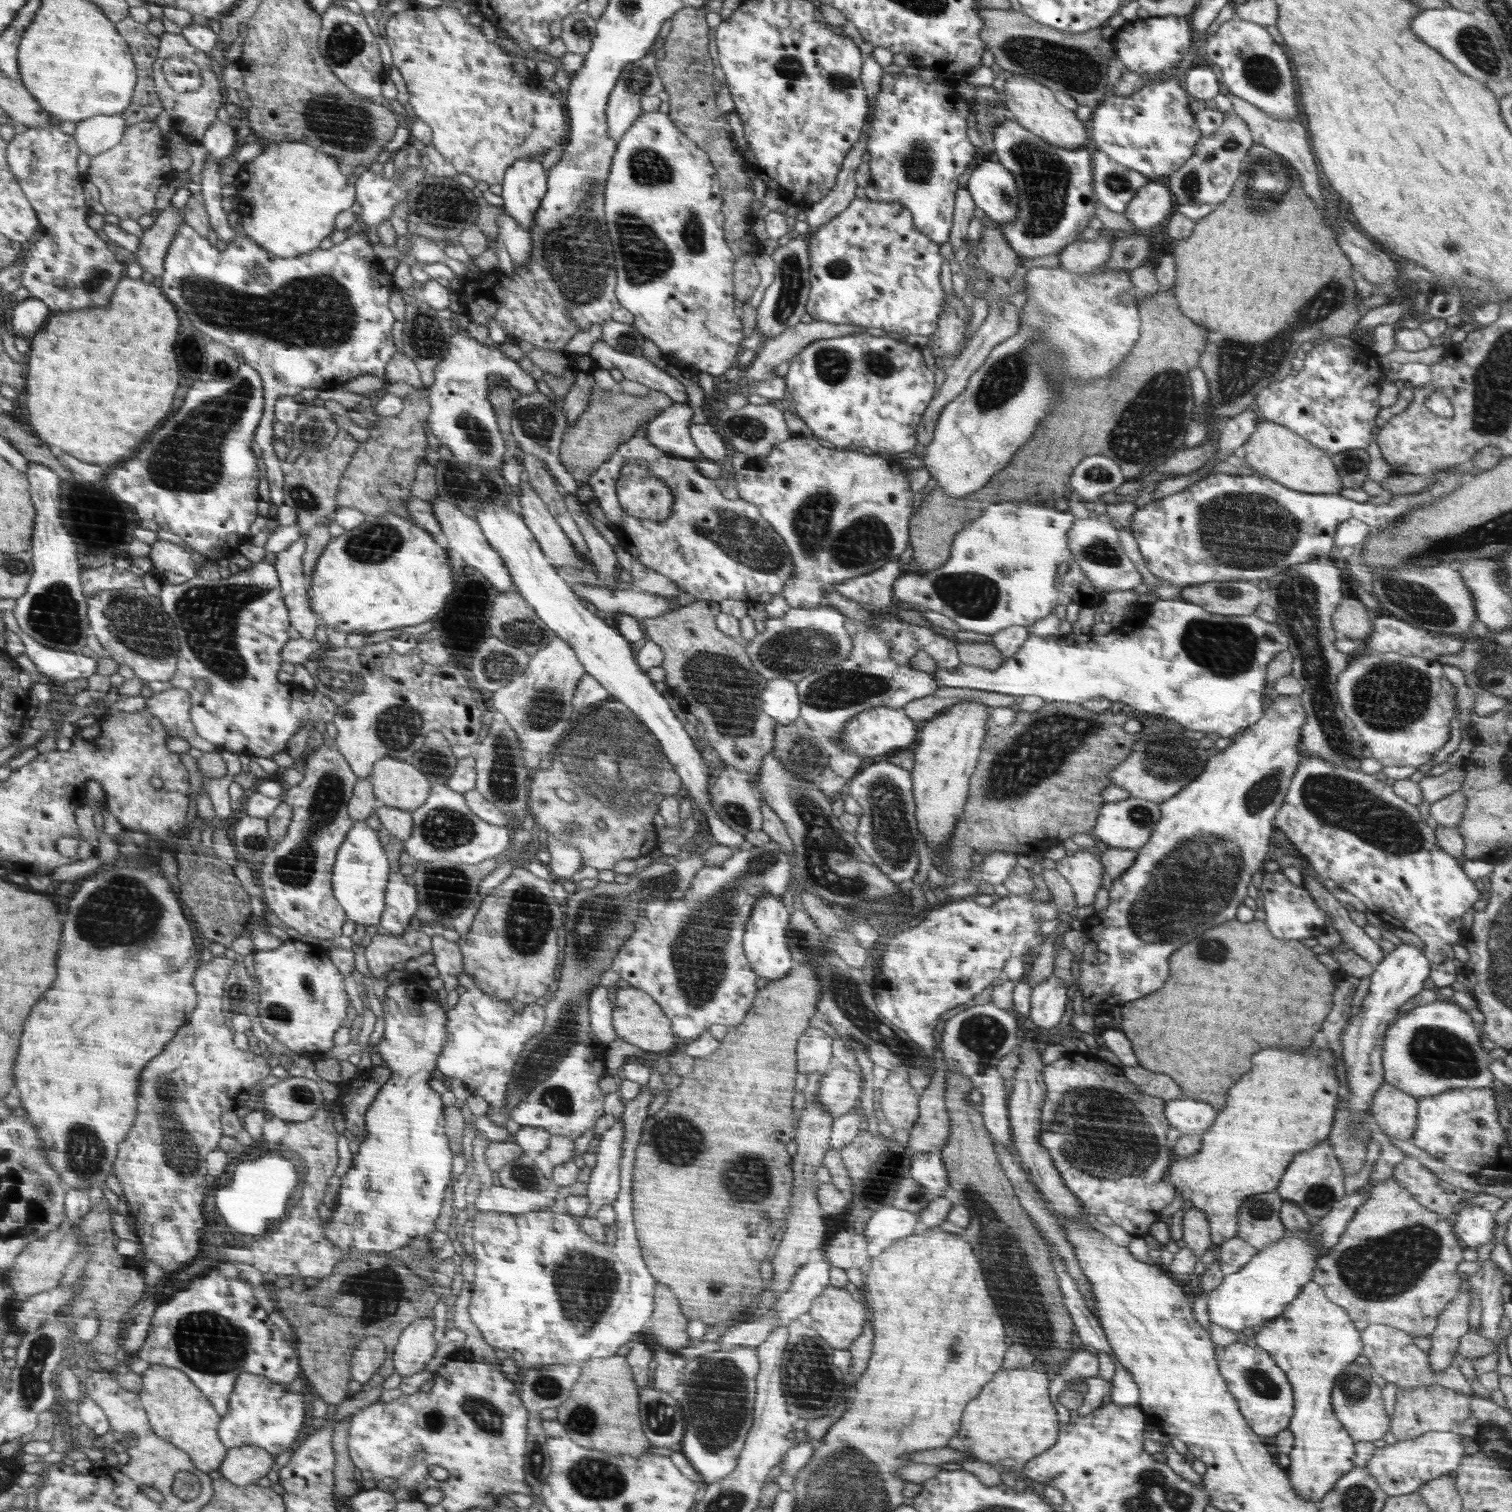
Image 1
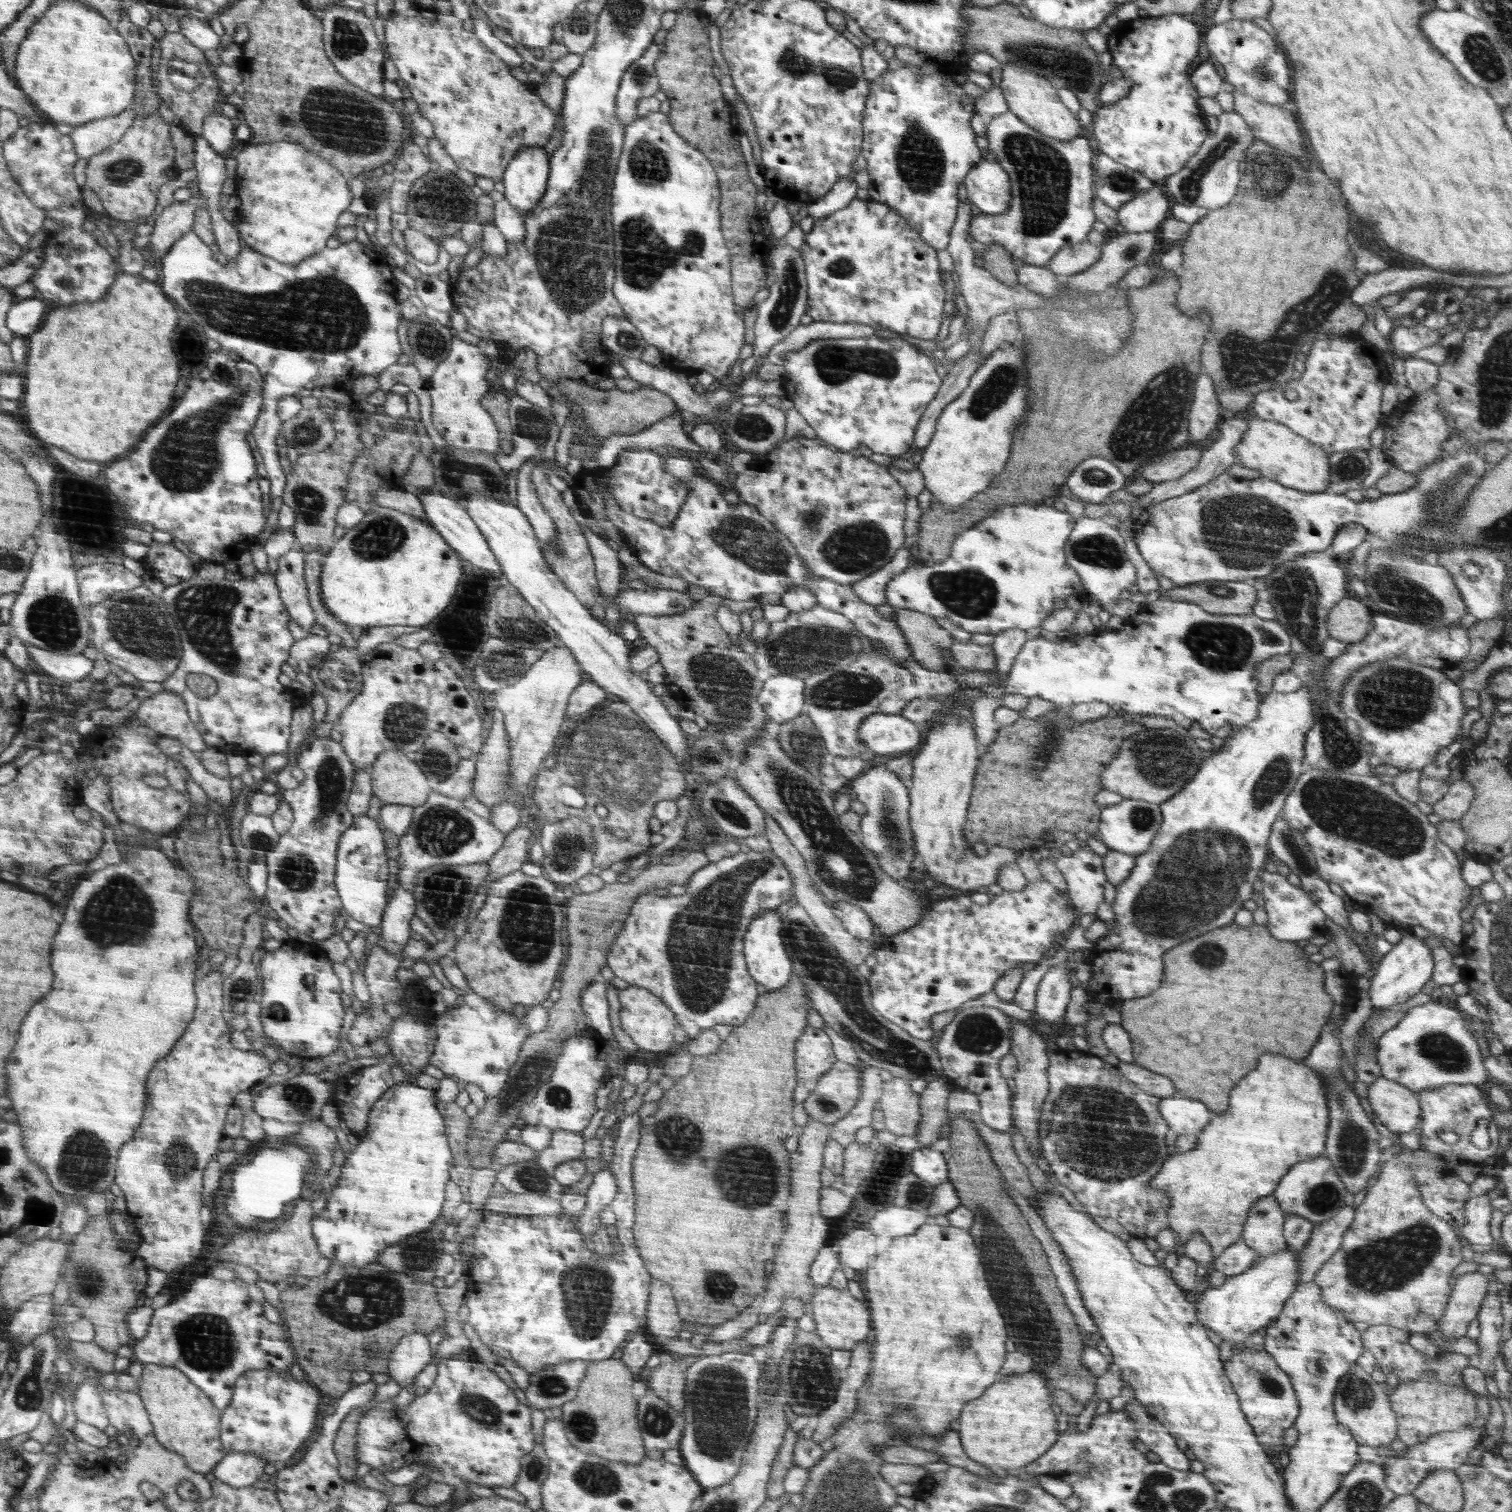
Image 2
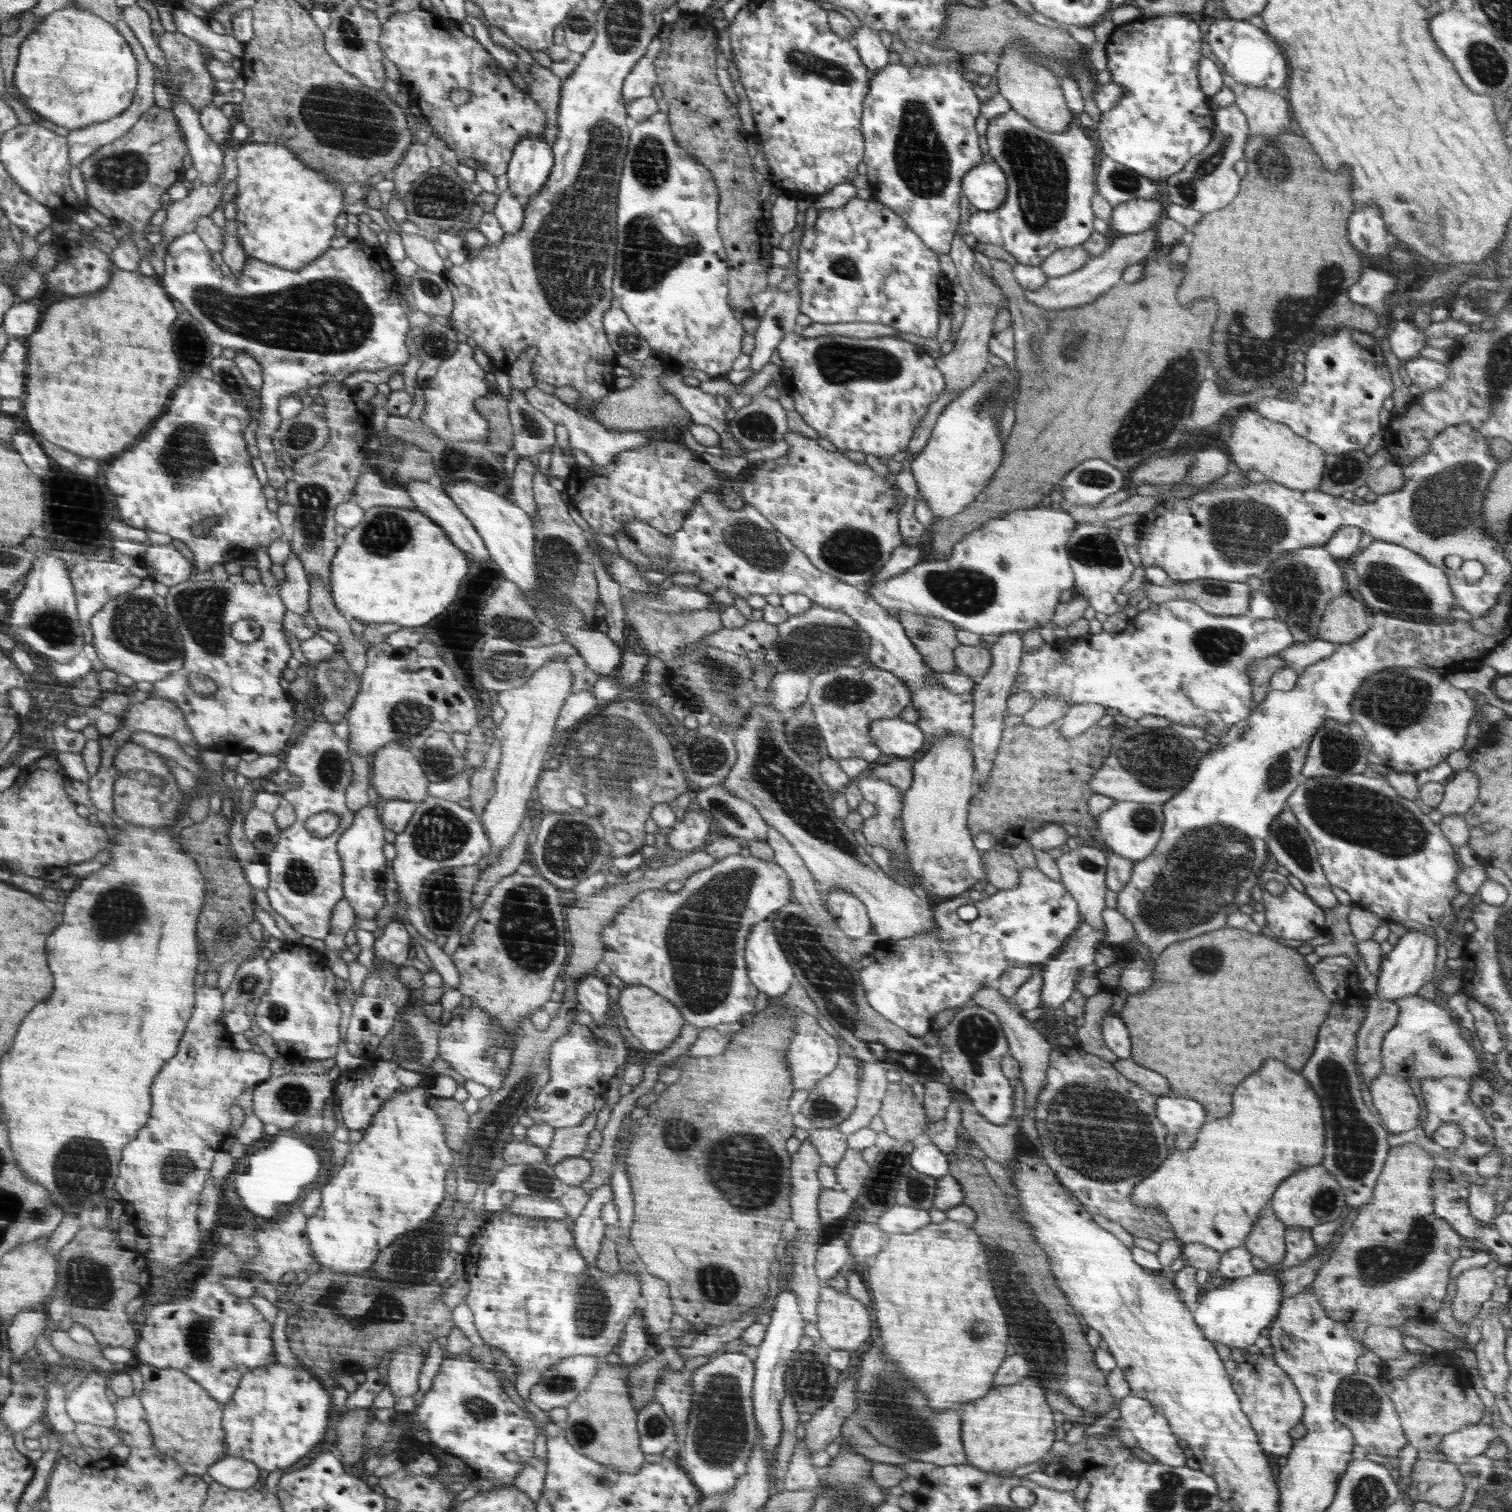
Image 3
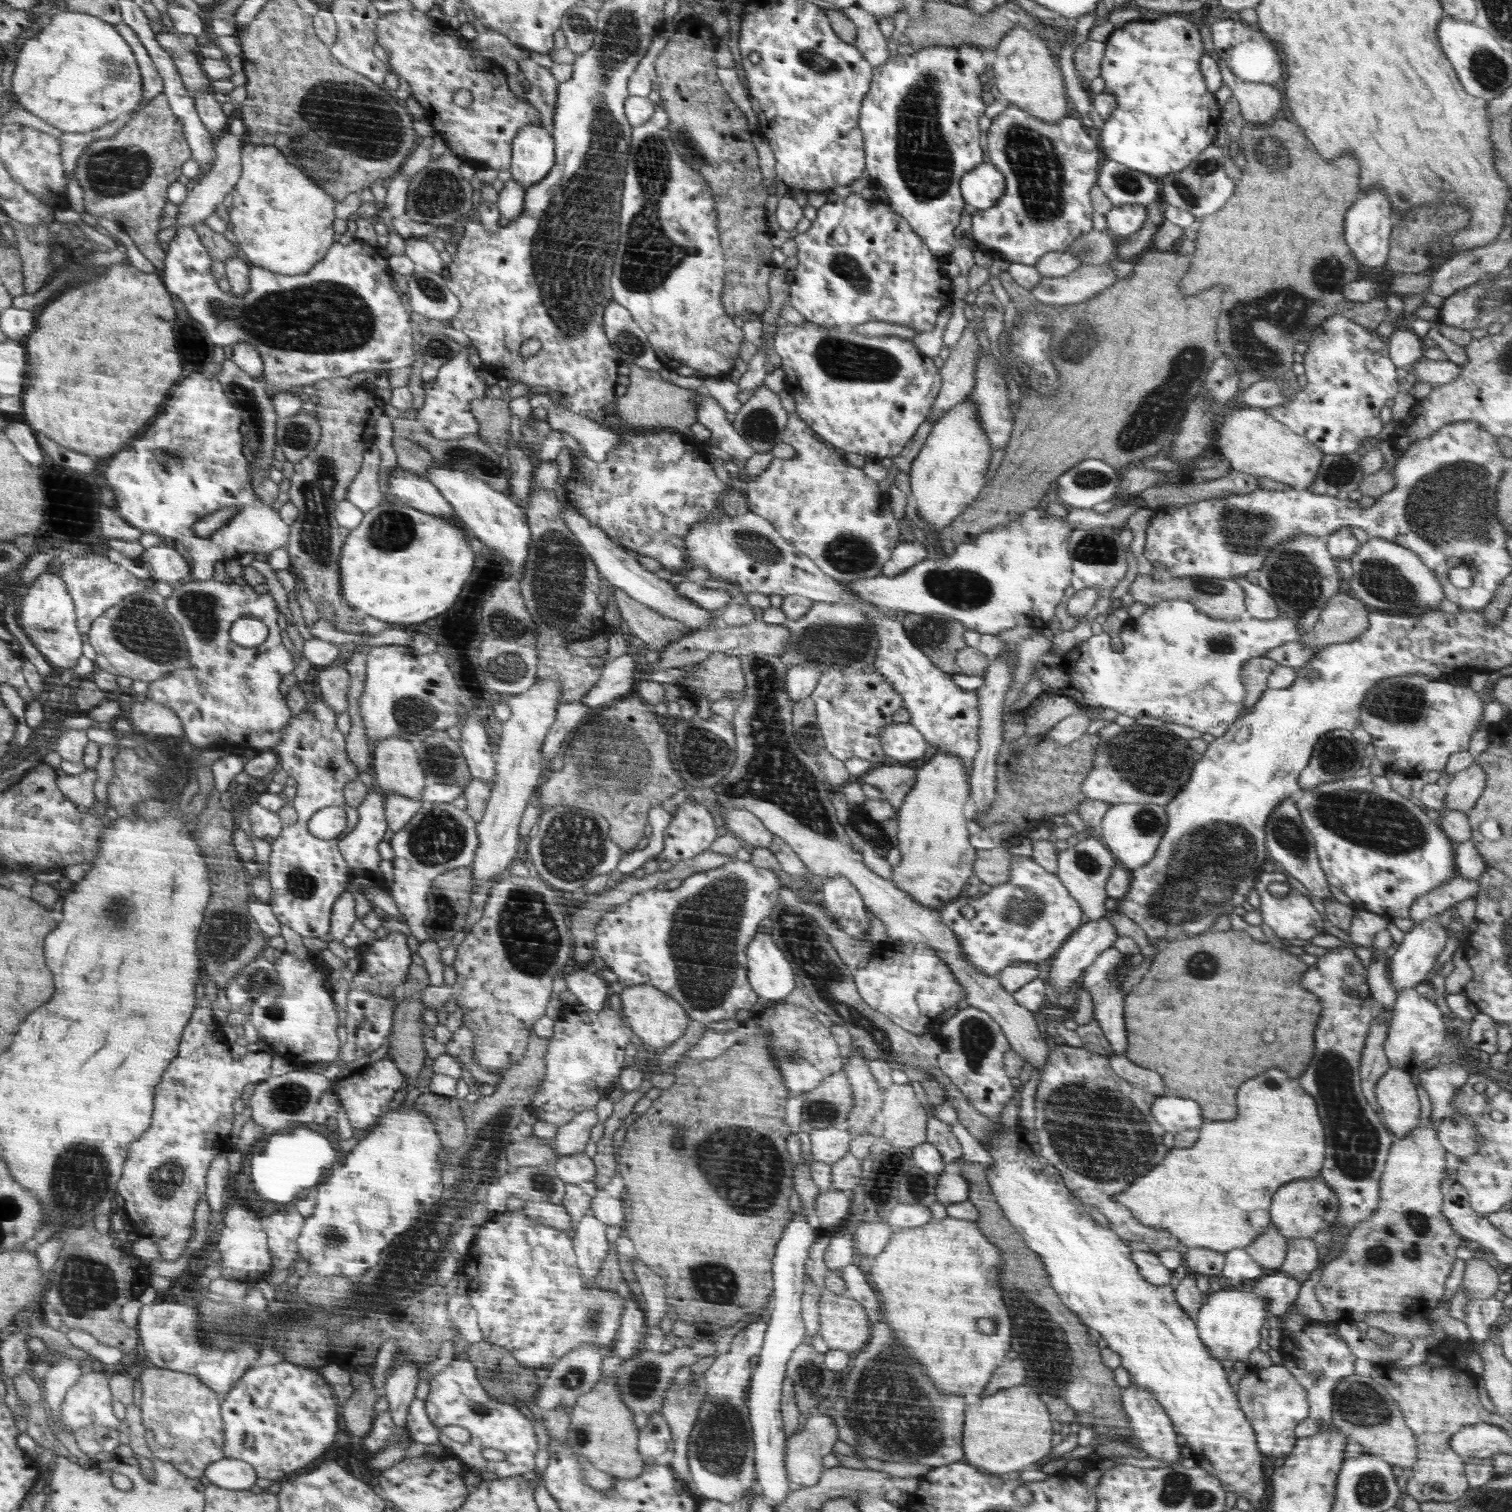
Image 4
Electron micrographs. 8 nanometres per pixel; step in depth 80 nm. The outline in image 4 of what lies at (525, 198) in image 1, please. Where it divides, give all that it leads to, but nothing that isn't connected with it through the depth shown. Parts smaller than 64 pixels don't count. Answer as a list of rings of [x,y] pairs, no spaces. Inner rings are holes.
[[[540,125],[526,126],[518,132],[511,155],[511,178],[525,190],[542,182],[555,166],[553,133]]]

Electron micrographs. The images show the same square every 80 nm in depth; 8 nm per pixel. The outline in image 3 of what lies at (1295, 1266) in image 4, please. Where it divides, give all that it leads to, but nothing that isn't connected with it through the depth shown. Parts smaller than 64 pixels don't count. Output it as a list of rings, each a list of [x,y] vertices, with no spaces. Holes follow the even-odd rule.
[[[1285,1227],[1286,1253],[1282,1266],[1284,1269],[1306,1263],[1316,1248],[1312,1230],[1304,1227]]]

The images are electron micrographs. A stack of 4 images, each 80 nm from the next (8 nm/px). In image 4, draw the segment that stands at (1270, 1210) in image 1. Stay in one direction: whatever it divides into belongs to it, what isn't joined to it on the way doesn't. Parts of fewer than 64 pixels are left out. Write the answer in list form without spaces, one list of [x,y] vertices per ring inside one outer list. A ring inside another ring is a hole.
[[[1276,1227],[1268,1228],[1268,1231],[1264,1231],[1245,1250],[1252,1260],[1263,1268],[1264,1274],[1267,1274],[1267,1270],[1279,1270],[1284,1263],[1287,1239],[1280,1235]]]

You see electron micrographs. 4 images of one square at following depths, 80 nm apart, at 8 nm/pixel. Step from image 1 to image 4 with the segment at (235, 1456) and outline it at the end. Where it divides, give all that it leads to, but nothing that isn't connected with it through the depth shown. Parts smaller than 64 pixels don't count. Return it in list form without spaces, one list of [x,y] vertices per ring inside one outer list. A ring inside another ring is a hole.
[[[224,1457],[207,1468],[207,1478],[228,1490],[246,1490],[254,1486],[258,1476],[254,1467],[243,1460]]]

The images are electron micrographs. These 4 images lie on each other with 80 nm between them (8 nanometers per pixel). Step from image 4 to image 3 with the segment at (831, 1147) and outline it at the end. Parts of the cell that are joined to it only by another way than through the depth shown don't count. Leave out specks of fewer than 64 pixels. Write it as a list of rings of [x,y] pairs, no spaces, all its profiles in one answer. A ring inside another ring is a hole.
[[[837,1127],[831,1129],[812,1129],[809,1131],[809,1140],[819,1152],[823,1165],[835,1168],[835,1164],[842,1160],[847,1149],[846,1137]]]

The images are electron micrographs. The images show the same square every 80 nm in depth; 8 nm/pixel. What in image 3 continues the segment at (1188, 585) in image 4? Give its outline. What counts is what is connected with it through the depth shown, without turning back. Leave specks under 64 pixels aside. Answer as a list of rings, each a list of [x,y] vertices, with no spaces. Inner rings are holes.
[[[1190,580],[1190,582],[1167,582],[1161,586],[1151,583],[1145,584],[1146,598],[1152,603],[1168,602],[1178,598],[1192,600],[1202,610],[1214,616],[1238,616],[1248,614],[1250,604],[1250,584],[1232,584],[1220,580]]]

